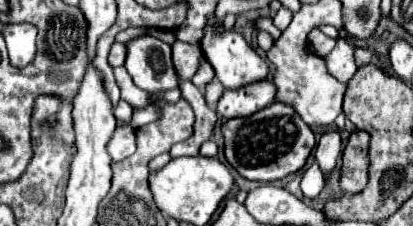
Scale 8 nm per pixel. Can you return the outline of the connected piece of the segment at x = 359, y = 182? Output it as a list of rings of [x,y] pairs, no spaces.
[[[354,130],[342,152],[340,186],[348,194],[358,194],[368,184],[368,164],[370,164],[368,146],[370,134],[364,130]]]

